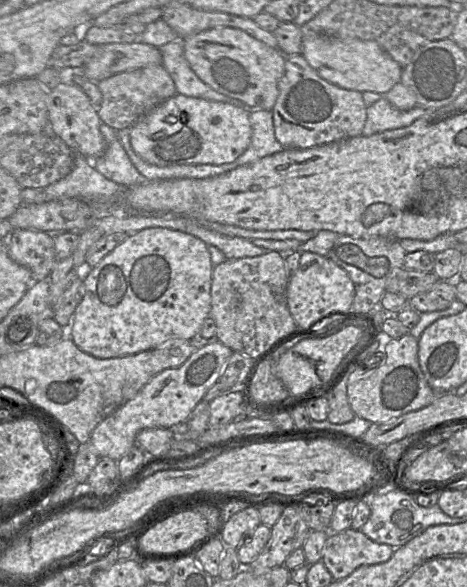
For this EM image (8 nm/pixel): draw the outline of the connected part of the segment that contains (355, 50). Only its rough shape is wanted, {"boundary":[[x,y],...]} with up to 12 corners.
{"boundary":[[305,35],[301,54],[341,88],[384,95],[403,68],[375,41]]}

